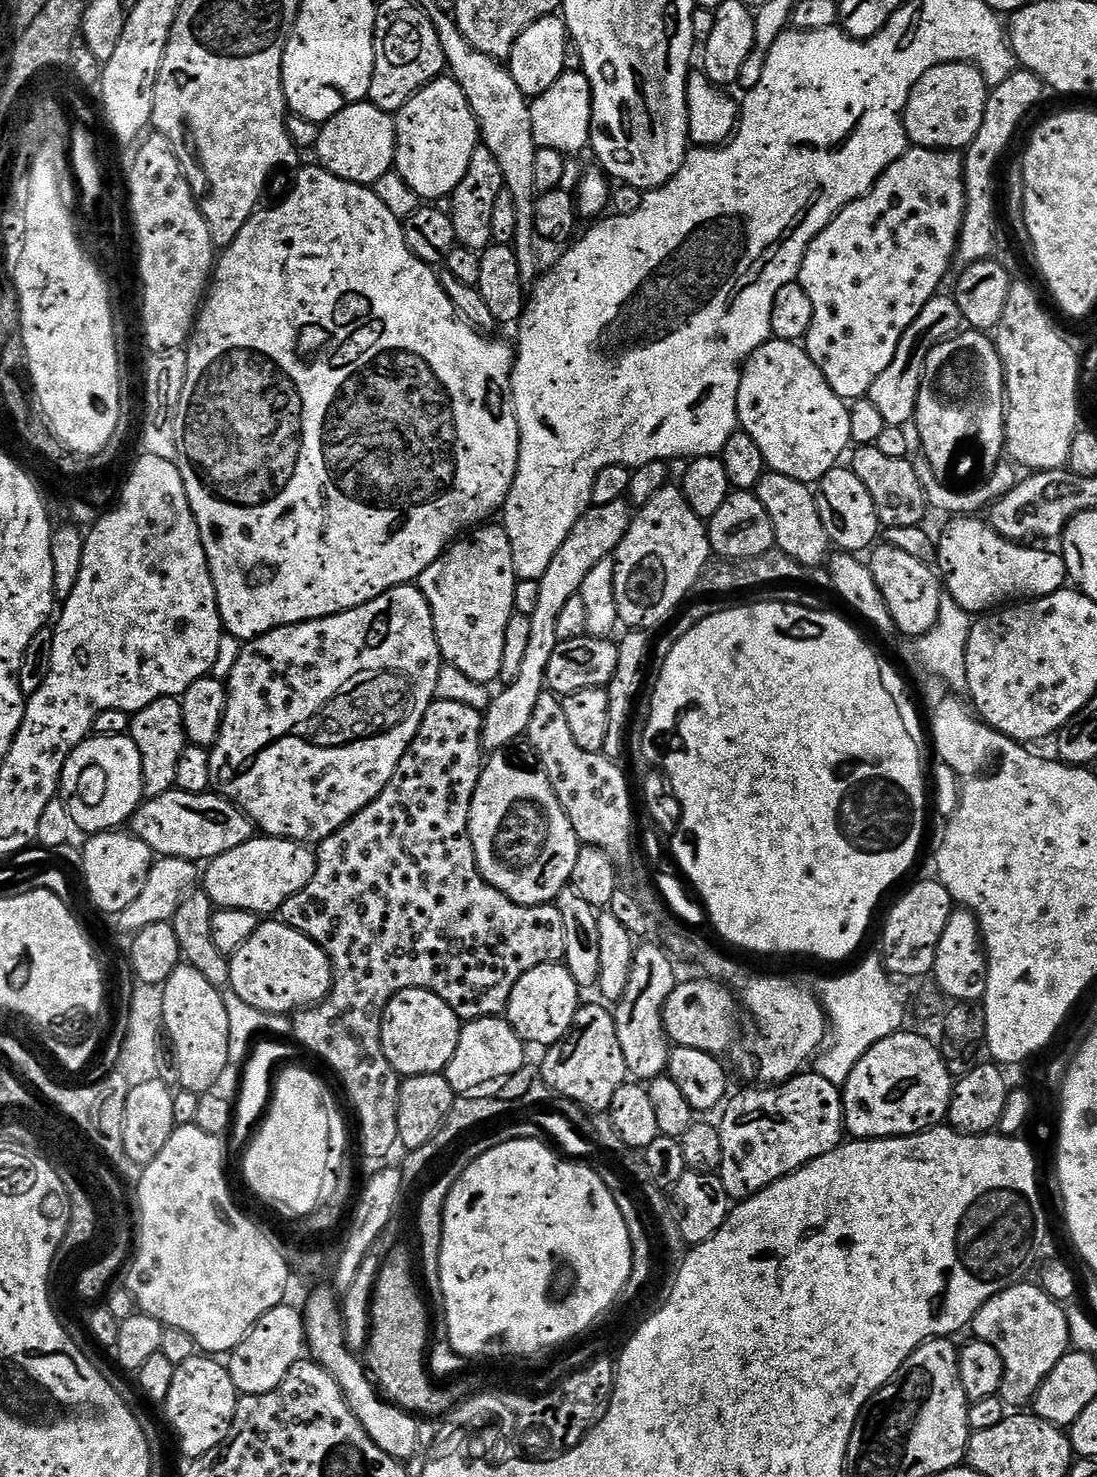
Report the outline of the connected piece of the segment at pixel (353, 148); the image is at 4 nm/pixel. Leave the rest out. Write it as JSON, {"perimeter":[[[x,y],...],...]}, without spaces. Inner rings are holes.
{"perimeter":[[[371,102],[351,104],[338,110],[338,114],[334,114],[334,118],[330,118],[325,124],[320,125],[320,137],[315,148],[318,150],[320,159],[319,167],[351,184],[374,186],[378,182],[378,178],[382,178],[382,174],[393,171],[396,162],[395,119],[389,113],[378,110],[378,106],[374,106]]]}

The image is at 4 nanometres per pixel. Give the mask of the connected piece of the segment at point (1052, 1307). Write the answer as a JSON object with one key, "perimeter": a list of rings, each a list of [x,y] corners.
{"perimeter":[[[1023,1282],[994,1294],[972,1319],[970,1332],[975,1339],[990,1342],[1002,1354],[1004,1377],[999,1397],[1016,1410],[1023,1409],[1023,1404],[1031,1405],[1050,1370],[1070,1351],[1068,1314],[1061,1301],[1049,1298],[1043,1288]]]}

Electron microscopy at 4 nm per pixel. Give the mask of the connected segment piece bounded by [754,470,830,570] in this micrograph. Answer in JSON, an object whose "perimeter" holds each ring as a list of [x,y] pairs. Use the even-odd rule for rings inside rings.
{"perimeter":[[[765,471],[758,482],[754,494],[762,506],[766,506],[766,514],[770,514],[770,522],[774,526],[776,548],[790,554],[794,562],[804,565],[809,570],[823,565],[829,559],[830,541],[826,534],[826,526],[822,526],[822,518],[818,514],[816,493],[811,487],[794,478],[786,478],[786,474]]]}

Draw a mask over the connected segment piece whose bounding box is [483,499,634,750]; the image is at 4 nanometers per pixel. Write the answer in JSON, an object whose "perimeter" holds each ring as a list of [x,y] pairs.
{"perimeter":[[[627,499],[610,502],[606,506],[592,504],[588,511],[582,514],[582,518],[578,518],[566,542],[558,546],[558,554],[554,554],[546,574],[542,574],[539,580],[538,610],[534,610],[534,614],[530,616],[530,643],[525,661],[518,670],[518,678],[507,681],[503,685],[504,689],[493,695],[492,704],[488,711],[483,713],[485,749],[507,749],[515,745],[512,743],[523,732],[525,735],[531,729],[538,698],[542,698],[546,691],[546,666],[550,666],[550,657],[561,642],[558,638],[558,614],[566,607],[569,598],[580,595],[580,587],[586,574],[590,574],[590,570],[594,570],[594,566],[598,566],[602,558],[615,553],[622,538],[626,538],[626,530],[630,530],[633,515],[633,505],[629,504]]]}

